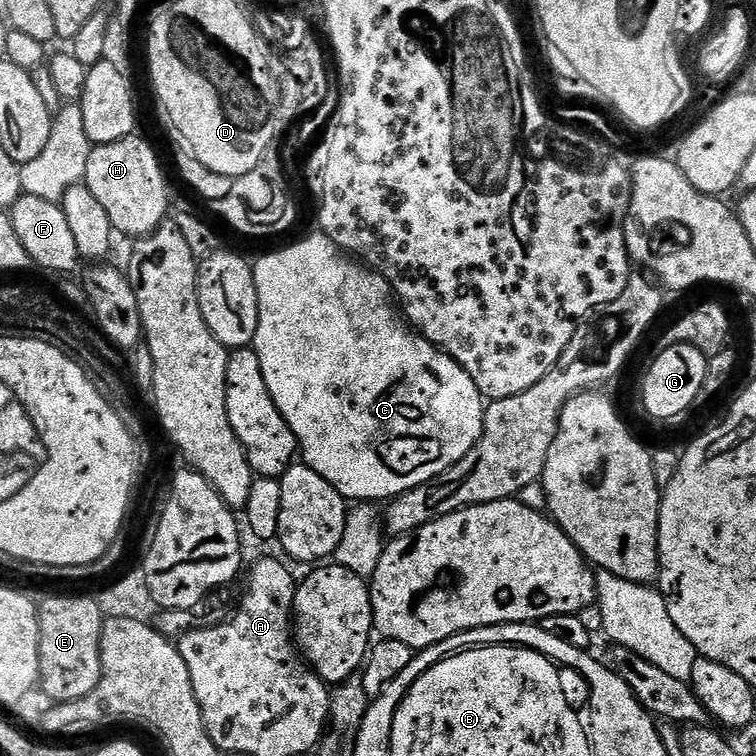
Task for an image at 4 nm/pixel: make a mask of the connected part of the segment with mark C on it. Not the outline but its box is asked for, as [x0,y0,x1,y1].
[254,234,486,502]

